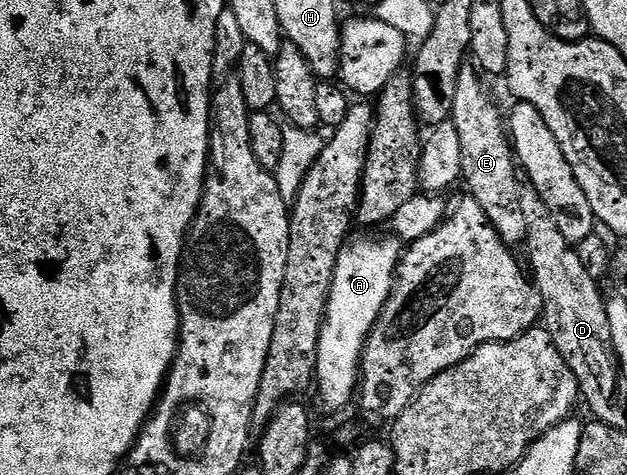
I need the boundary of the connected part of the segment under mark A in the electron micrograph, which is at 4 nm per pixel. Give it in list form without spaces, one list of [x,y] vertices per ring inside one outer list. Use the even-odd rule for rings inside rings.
[[[393,236],[387,238],[354,238],[351,237],[342,247],[336,272],[330,289],[330,299],[326,305],[326,318],[322,322],[322,331],[318,337],[318,368],[316,371],[316,391],[318,398],[330,410],[342,410],[356,394],[360,381],[362,349],[366,347],[366,338],[376,324],[384,304],[394,287],[394,274],[398,270],[398,261],[404,253],[403,243]]]

